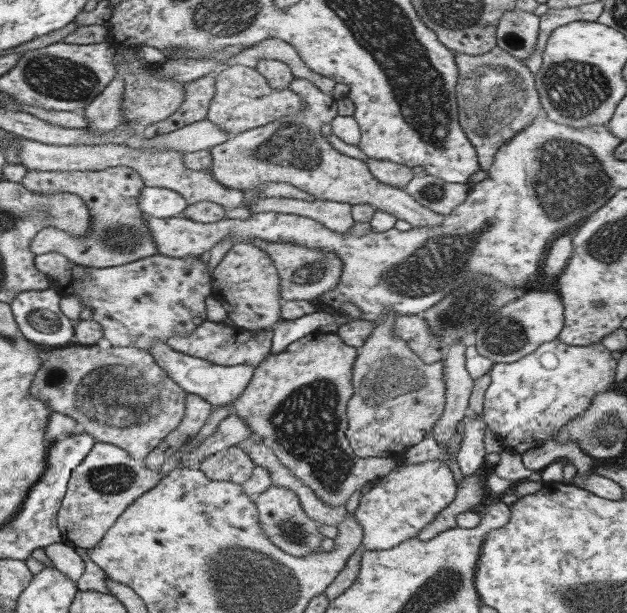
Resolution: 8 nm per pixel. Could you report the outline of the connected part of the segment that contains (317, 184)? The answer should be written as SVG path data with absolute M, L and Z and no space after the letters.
M298 77L291 78L288 89L301 98L299 113L239 132L209 149L212 161L209 172L221 185L244 191L259 184L283 182L322 200L349 205L367 203L415 228L436 226L443 221L443 216L419 205L405 190L377 181L361 160L347 157L329 145L320 129L337 116L336 100L331 95Z

